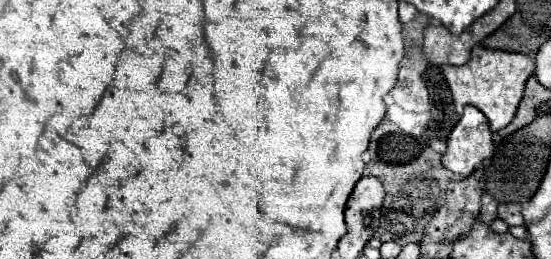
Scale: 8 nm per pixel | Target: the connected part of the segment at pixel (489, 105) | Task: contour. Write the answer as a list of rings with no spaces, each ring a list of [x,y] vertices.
[[[475,47],[469,63],[461,67],[443,65],[443,75],[453,93],[457,113],[461,115],[465,105],[475,105],[489,119],[491,131],[499,131],[513,121],[525,91],[525,83],[533,73],[535,73],[533,55],[507,53],[507,51],[495,51],[495,49],[483,49],[483,47]]]

